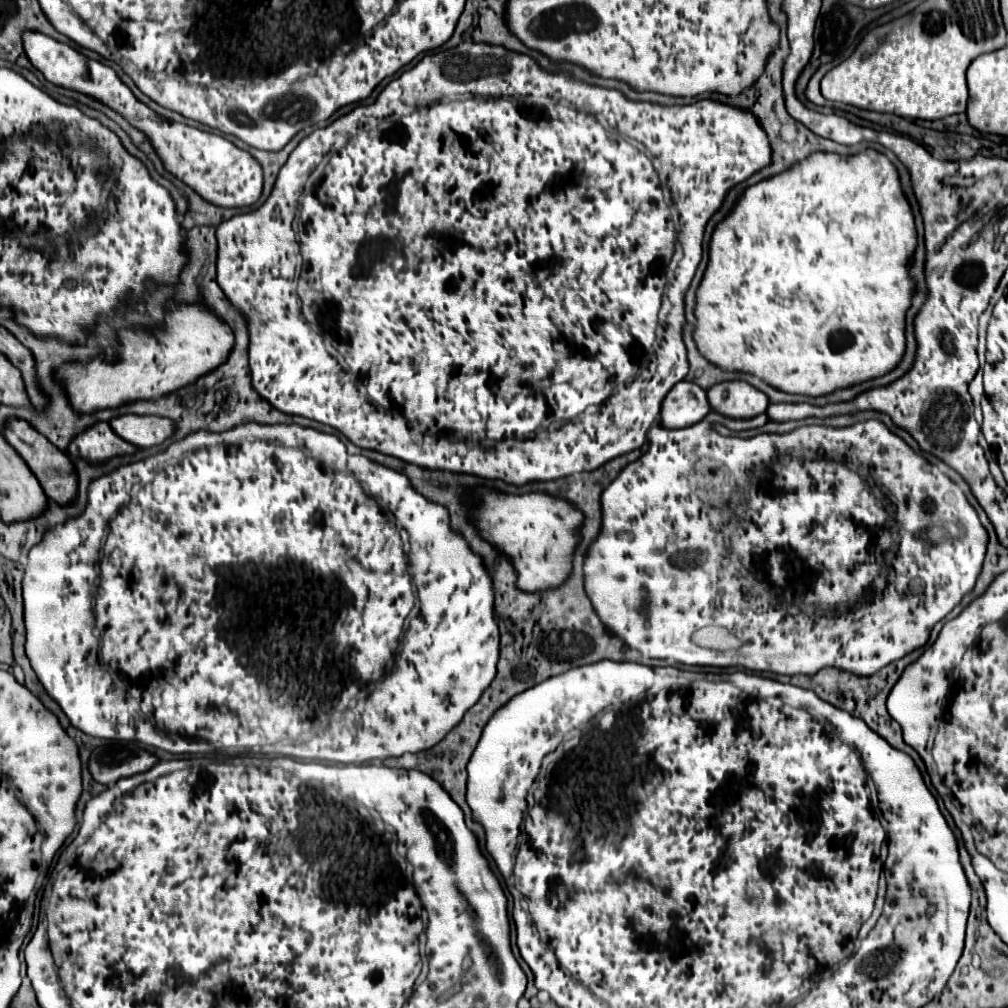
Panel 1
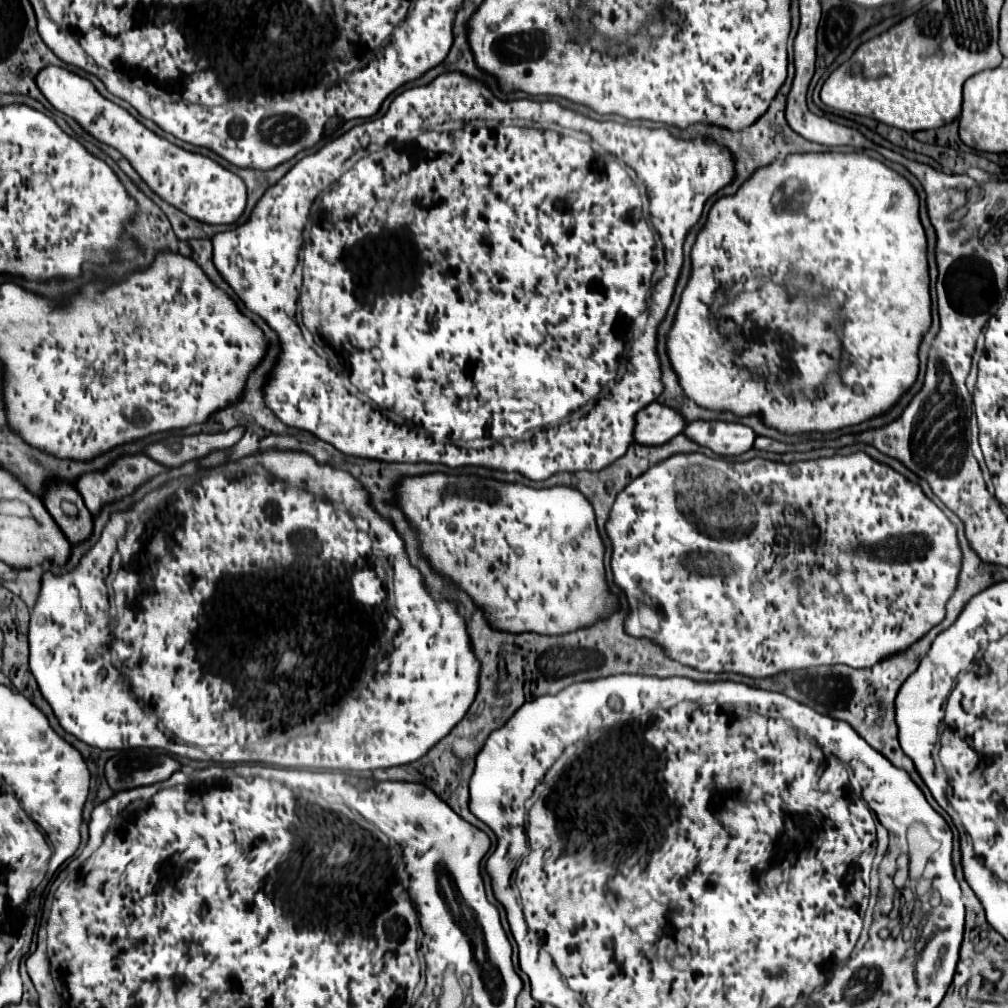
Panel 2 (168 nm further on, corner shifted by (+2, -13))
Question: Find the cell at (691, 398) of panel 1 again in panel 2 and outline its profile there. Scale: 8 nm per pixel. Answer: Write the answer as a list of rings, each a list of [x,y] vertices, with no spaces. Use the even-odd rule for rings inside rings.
[[[658,401],[650,403],[642,413],[638,413],[636,441],[644,445],[662,445],[686,429],[686,417]]]

